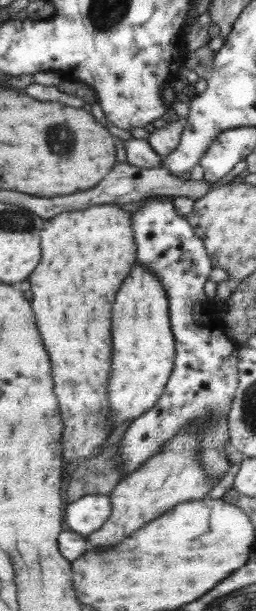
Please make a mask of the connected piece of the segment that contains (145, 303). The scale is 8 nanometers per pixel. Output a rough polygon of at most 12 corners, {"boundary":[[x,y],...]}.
{"boundary":[[161,280],[115,300],[111,431],[155,406],[175,359]]}

